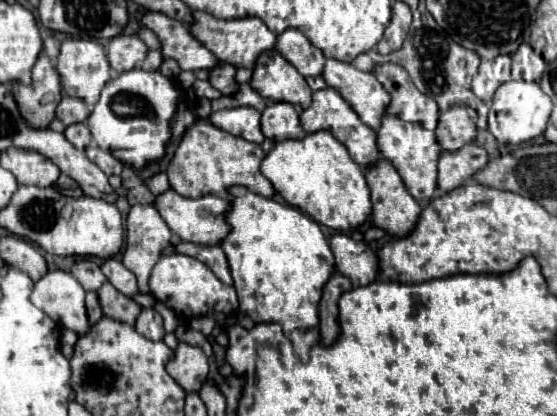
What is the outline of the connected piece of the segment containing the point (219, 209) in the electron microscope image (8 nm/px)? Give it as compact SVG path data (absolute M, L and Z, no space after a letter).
M168 189L160 195L156 195L154 207L158 209L160 217L166 221L170 231L174 235L178 235L182 241L192 241L192 243L200 243L200 245L218 245L228 233L228 225L224 221L228 201L222 197L204 195L198 199L190 199L190 197L178 195L174 189Z

